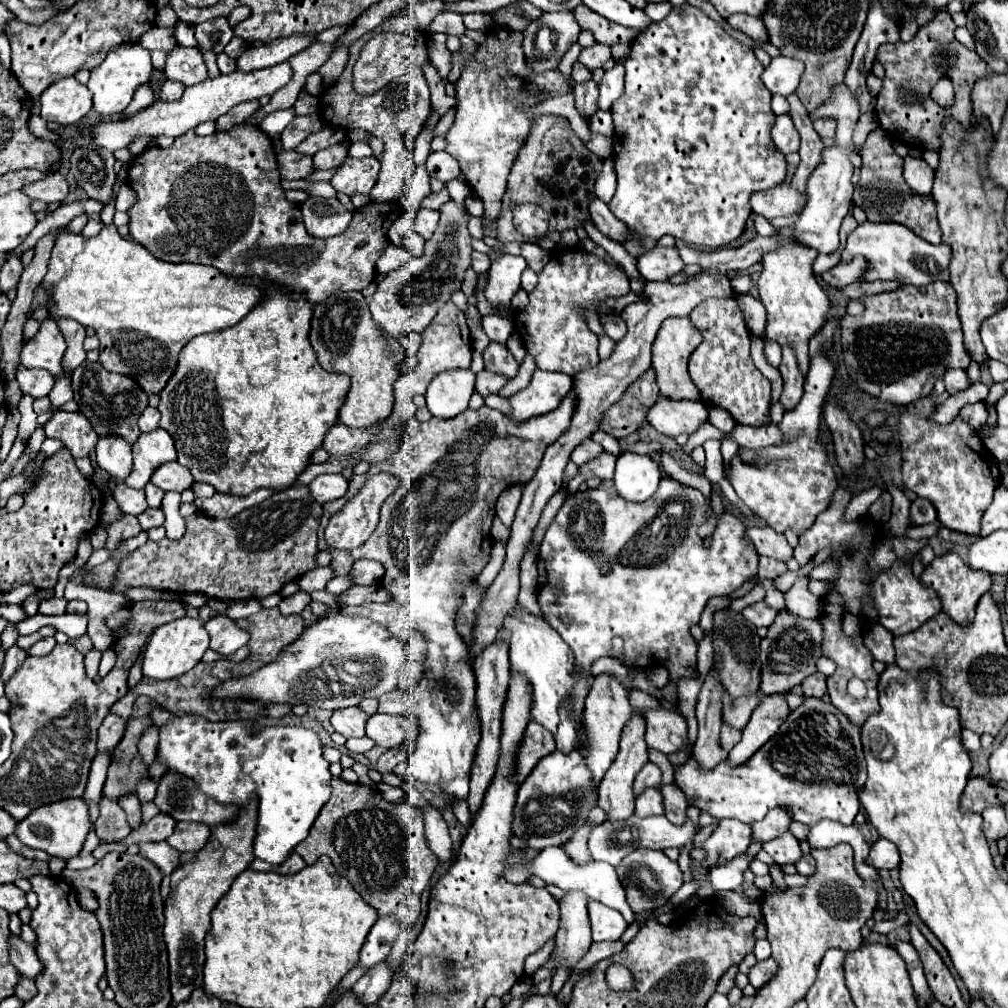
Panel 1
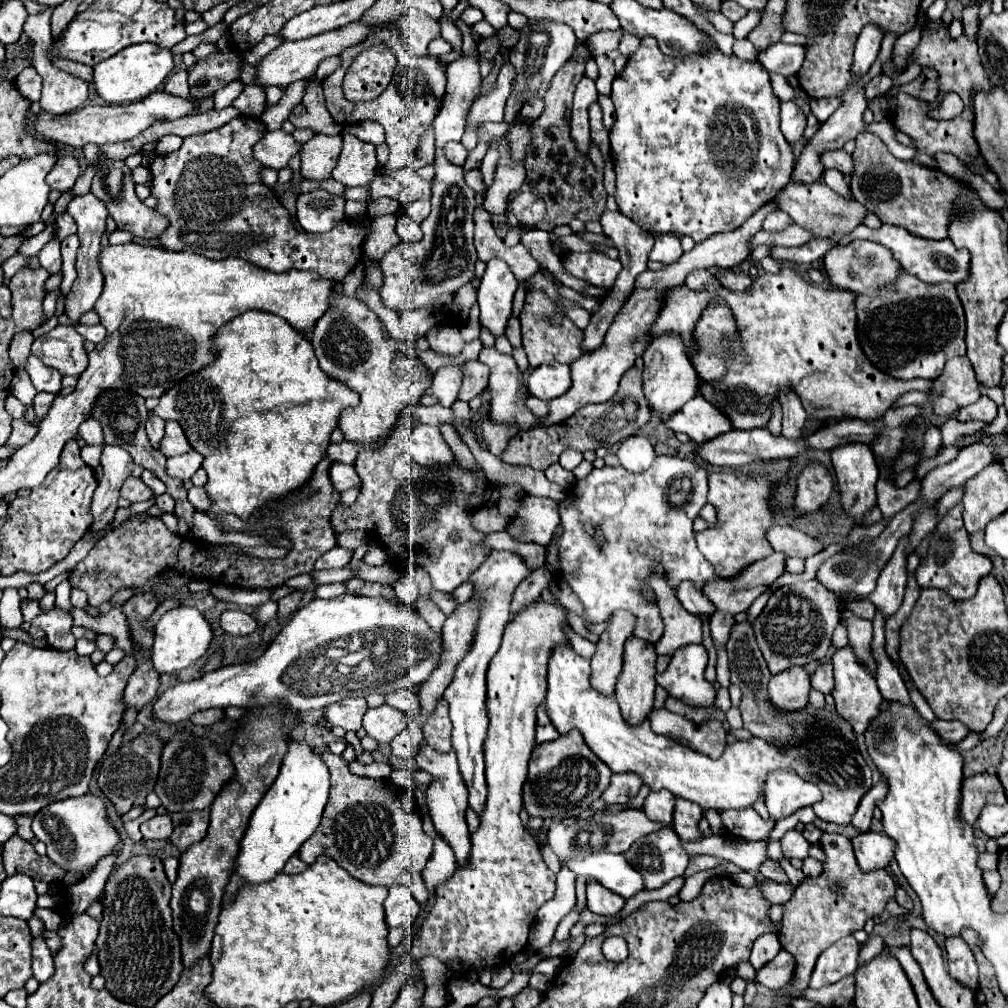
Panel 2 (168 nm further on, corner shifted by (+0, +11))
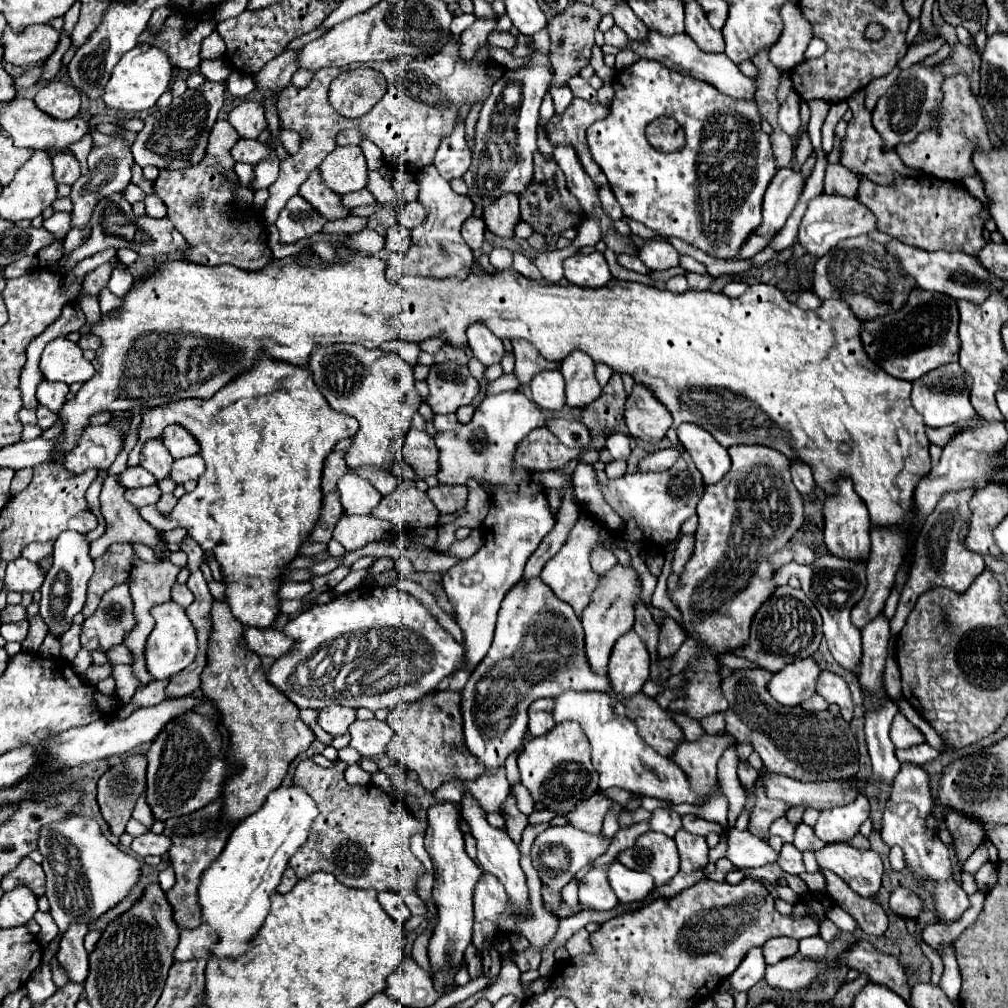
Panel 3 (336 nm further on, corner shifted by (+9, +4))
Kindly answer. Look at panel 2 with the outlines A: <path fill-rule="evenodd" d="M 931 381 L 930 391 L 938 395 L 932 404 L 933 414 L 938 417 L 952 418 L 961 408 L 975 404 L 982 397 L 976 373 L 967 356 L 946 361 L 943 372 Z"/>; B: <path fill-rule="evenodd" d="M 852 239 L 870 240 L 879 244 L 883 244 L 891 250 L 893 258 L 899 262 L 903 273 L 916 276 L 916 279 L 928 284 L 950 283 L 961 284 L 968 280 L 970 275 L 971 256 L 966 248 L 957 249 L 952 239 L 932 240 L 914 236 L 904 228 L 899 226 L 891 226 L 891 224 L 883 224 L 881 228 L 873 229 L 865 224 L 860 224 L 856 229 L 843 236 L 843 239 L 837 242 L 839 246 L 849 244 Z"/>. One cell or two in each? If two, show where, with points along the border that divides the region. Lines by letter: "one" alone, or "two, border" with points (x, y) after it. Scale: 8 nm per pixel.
A: one
B: one

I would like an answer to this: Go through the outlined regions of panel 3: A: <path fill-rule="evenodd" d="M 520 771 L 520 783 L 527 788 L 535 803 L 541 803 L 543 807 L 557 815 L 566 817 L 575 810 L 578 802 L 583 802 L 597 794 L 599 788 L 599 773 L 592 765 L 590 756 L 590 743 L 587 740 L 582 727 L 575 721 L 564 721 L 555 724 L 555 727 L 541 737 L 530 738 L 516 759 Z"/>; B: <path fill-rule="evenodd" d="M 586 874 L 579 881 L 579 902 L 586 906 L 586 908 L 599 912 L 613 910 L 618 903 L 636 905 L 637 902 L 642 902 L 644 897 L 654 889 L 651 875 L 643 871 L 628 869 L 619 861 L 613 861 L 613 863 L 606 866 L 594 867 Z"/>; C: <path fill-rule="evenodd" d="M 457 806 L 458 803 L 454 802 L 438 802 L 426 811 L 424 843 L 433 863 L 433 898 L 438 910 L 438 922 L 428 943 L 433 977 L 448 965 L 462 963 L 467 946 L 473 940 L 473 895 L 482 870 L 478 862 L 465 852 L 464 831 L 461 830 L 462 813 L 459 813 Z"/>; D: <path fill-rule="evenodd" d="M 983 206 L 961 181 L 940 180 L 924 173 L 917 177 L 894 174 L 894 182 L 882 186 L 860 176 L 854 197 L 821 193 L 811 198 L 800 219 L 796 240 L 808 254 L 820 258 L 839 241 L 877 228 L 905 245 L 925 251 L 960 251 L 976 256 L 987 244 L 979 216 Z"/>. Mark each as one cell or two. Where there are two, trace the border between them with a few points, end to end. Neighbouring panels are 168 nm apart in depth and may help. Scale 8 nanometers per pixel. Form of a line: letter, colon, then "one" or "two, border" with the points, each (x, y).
A: one
B: two, border (606, 866), (605, 873), (608, 885), (619, 902)
C: one
D: two, border (853, 197), (872, 213), (875, 218), (876, 227)

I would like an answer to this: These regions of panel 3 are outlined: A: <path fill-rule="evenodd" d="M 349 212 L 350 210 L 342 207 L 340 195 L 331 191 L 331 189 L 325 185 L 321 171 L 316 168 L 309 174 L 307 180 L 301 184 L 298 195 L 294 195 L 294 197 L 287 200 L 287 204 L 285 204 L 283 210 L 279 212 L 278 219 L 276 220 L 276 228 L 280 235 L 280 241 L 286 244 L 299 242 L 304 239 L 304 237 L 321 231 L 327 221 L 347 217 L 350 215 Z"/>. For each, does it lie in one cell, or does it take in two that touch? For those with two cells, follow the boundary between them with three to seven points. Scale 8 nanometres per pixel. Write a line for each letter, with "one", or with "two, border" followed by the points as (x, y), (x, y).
A: two, border (298, 195), (302, 196), (328, 220)

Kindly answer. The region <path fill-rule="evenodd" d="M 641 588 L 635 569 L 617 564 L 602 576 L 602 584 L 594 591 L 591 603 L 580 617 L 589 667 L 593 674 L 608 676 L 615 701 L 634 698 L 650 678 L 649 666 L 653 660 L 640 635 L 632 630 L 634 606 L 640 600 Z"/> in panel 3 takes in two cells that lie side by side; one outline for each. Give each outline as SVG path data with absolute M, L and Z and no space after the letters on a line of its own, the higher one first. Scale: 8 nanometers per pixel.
M617 564L602 576L602 584L594 591L591 603L580 617L584 630L585 655L593 674L608 676L611 650L622 635L634 626L634 606L640 600L641 583L632 566Z
M631 630L618 639L608 664L615 701L625 702L642 692L641 688L650 678L651 663L650 653L638 633Z

